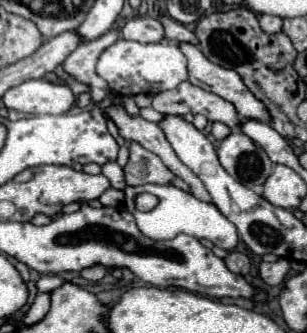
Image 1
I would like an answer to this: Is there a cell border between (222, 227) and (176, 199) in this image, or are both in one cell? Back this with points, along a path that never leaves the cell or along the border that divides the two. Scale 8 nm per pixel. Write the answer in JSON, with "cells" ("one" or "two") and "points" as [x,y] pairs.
{"cells":"one","points":[[198,213]]}

